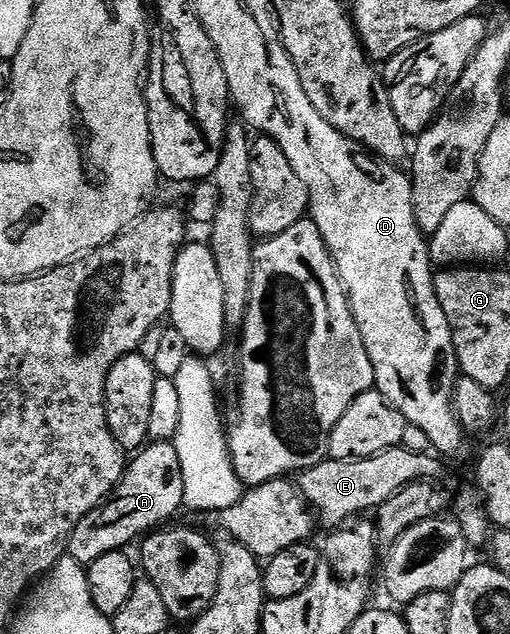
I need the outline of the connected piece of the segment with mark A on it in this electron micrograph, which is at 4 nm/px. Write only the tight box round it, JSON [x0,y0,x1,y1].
[68,441,184,565]

